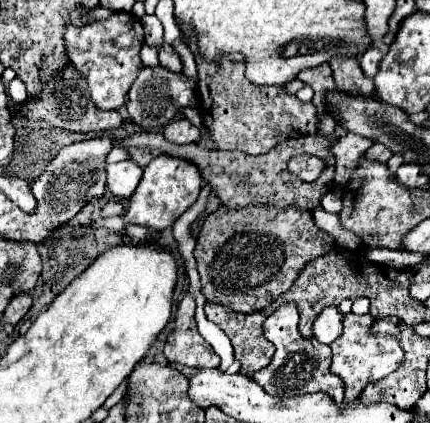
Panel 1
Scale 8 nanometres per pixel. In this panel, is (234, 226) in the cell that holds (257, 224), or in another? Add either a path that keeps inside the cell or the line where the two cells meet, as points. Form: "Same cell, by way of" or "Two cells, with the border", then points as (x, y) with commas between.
Same cell, by way of (245, 220)

